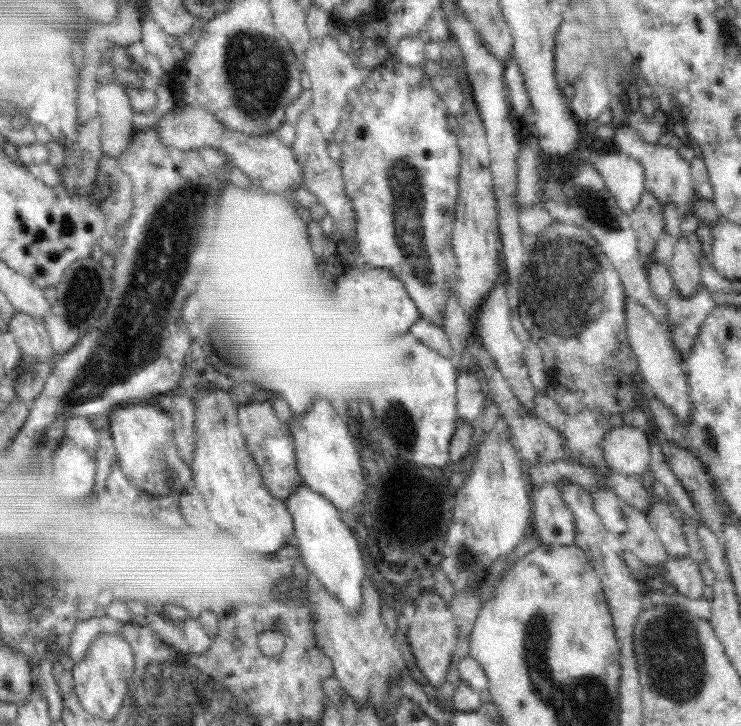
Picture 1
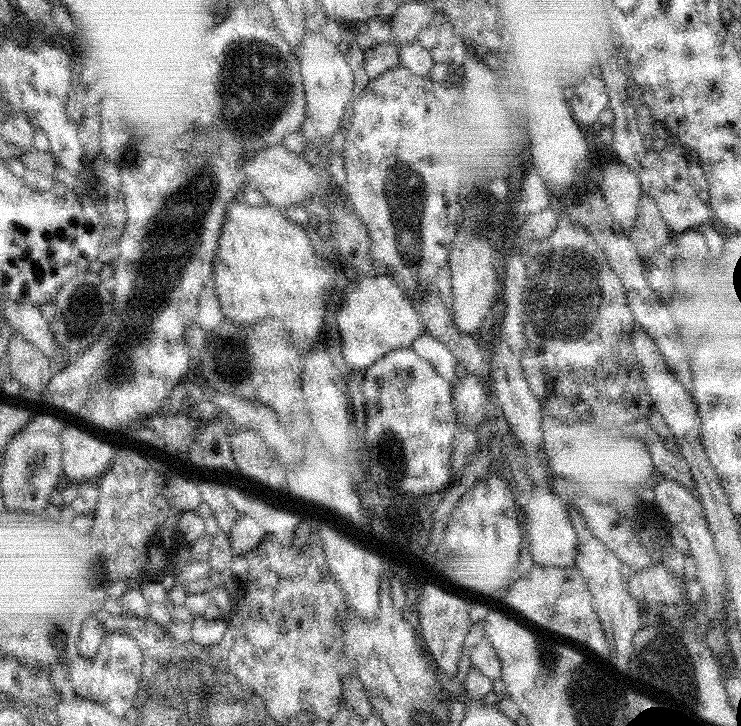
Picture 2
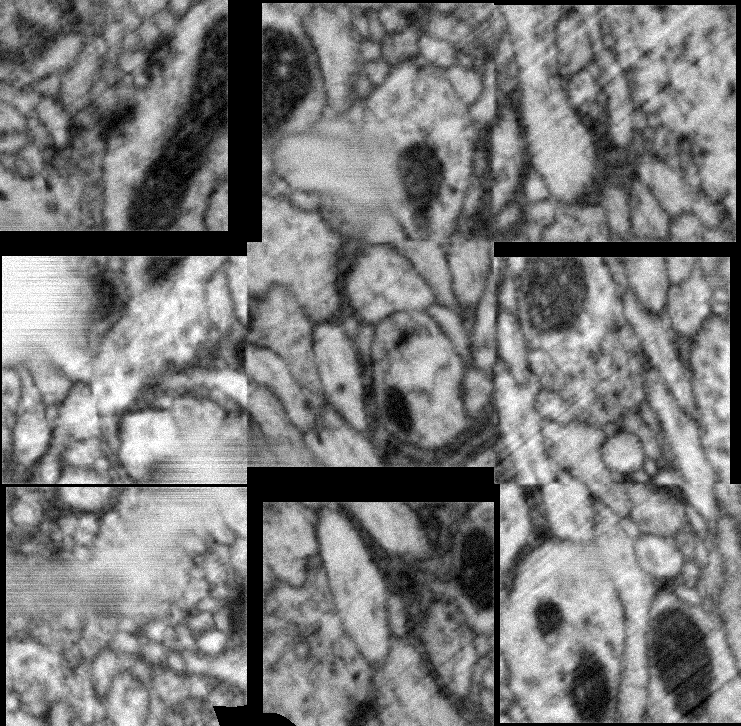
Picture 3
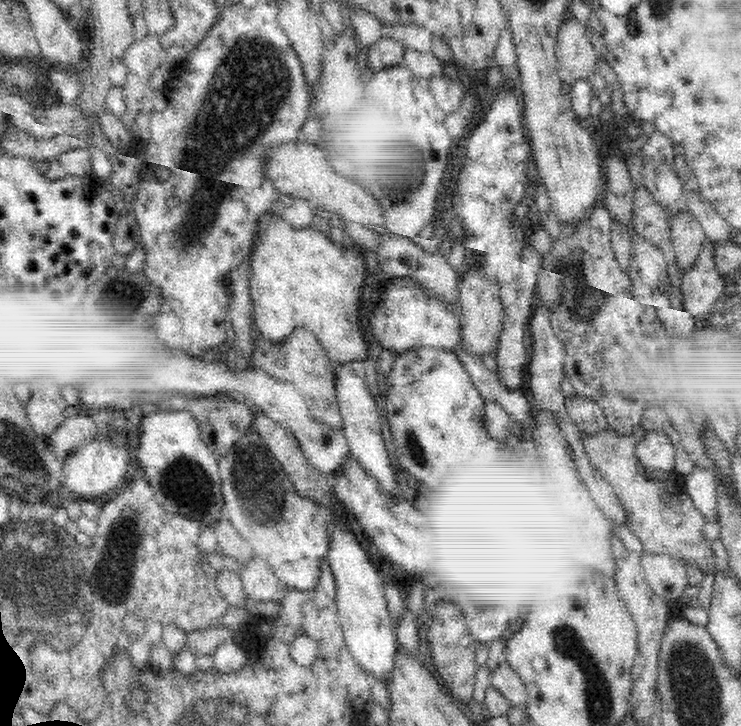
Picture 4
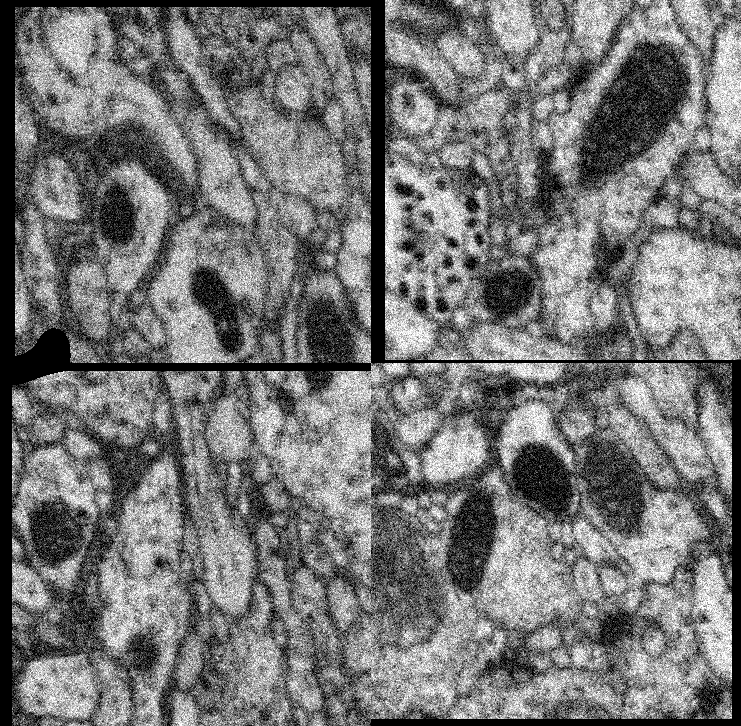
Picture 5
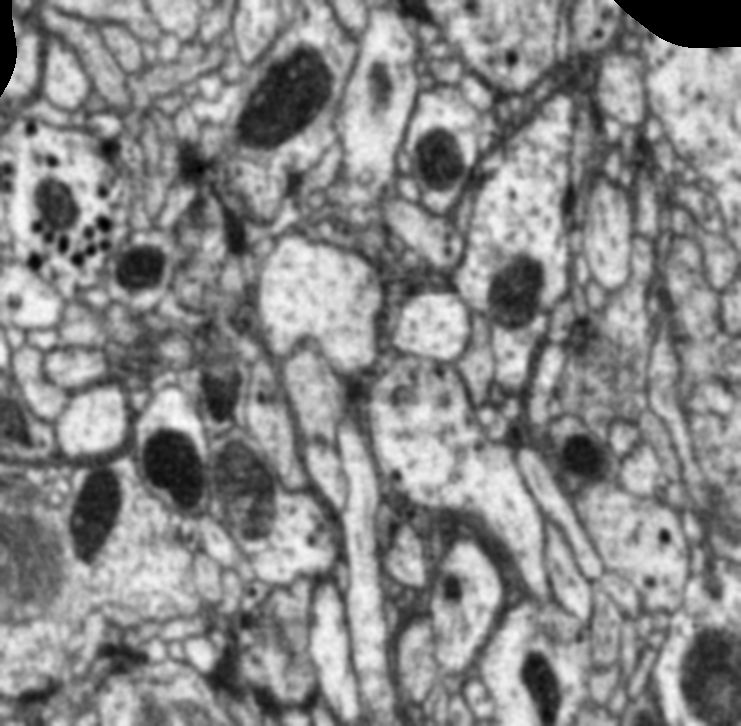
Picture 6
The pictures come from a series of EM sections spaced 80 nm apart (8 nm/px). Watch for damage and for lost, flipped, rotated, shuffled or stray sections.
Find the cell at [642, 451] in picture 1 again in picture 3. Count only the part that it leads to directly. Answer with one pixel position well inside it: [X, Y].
[624, 453]

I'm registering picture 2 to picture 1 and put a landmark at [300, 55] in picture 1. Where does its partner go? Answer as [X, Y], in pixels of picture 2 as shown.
[298, 60]

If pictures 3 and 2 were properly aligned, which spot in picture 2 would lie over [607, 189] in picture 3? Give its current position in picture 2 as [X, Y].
[614, 200]

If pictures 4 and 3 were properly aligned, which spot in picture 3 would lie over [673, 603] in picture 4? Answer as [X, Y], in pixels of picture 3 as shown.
[664, 584]

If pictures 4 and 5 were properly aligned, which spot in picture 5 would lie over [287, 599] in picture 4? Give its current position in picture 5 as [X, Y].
[637, 588]

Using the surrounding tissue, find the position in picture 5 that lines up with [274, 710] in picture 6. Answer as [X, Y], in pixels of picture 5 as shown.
[674, 712]

